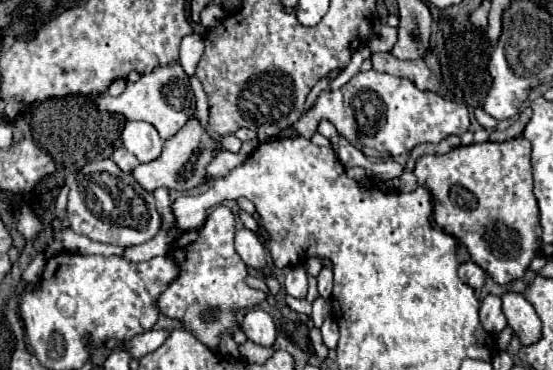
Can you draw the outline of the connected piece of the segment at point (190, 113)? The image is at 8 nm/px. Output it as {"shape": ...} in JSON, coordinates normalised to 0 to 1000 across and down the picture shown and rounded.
{"shape":[[[324,173],[284,184],[273,200],[255,205],[244,227],[230,222],[226,249],[212,265],[188,251],[172,268],[172,284],[183,300],[222,308],[230,324],[259,324],[277,335],[295,378],[313,373],[313,362],[320,362],[320,351],[327,351],[353,314],[353,254]]]}

